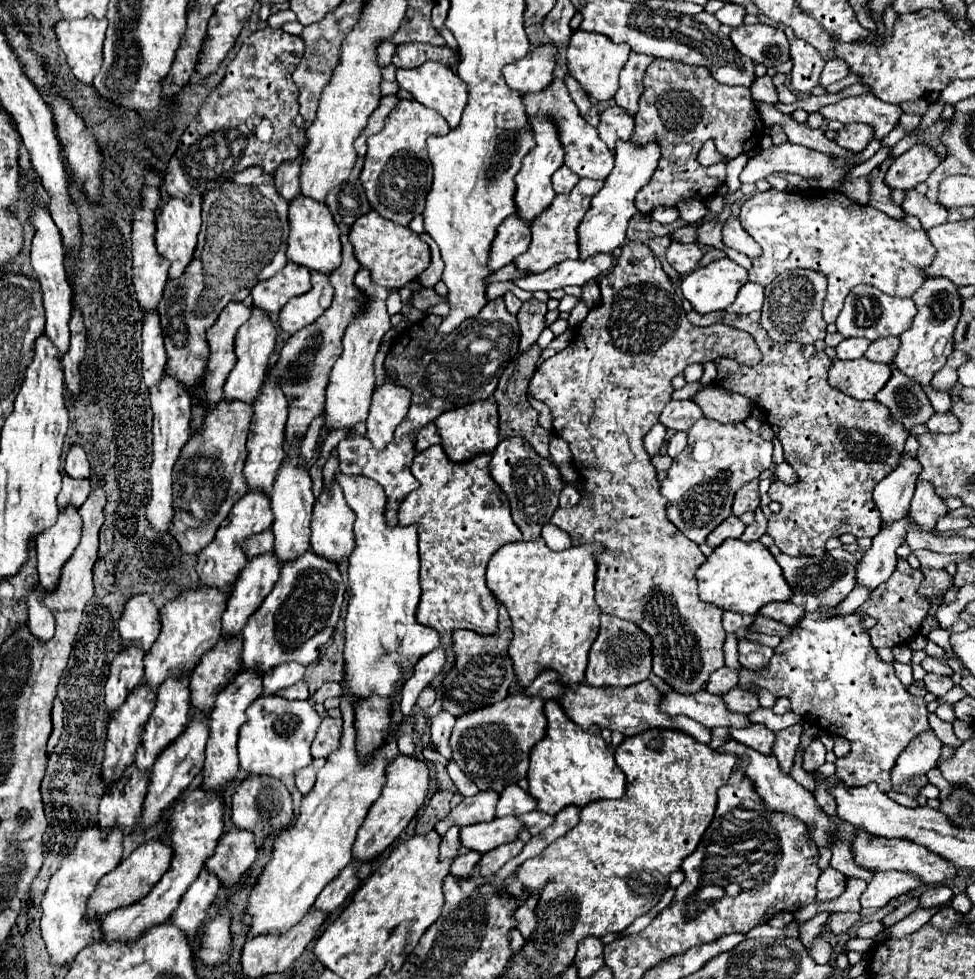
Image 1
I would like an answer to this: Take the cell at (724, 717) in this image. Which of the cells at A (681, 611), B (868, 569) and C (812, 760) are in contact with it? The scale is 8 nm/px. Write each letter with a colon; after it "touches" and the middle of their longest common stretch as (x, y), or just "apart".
A: touches (688, 692)
B: apart
C: apart

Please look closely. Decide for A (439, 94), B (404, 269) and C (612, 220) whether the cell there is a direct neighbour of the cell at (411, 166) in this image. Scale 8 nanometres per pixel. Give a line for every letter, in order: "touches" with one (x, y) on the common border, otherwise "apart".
A: touches (434, 111)
B: touches (388, 220)
C: apart

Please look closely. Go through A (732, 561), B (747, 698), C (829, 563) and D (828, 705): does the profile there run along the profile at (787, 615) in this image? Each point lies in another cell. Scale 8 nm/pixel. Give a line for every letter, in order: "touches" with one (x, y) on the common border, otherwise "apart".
A: touches (770, 602)
B: apart
C: touches (798, 605)
D: touches (798, 620)

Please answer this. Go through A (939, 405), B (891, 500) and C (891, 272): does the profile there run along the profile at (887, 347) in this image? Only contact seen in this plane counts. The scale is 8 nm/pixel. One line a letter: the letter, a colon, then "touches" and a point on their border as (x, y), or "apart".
A: touches (897, 351)
B: apart
C: apart

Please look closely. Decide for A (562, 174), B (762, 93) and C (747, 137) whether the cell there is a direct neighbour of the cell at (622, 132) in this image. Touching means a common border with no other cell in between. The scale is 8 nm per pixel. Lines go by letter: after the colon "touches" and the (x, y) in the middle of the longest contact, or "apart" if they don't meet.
A: apart
B: apart
C: touches (633, 127)

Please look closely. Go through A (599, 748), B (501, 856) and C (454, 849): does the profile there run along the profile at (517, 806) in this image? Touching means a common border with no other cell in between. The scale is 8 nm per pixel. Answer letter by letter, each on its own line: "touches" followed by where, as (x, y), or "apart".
A: touches (534, 797)
B: apart
C: apart

